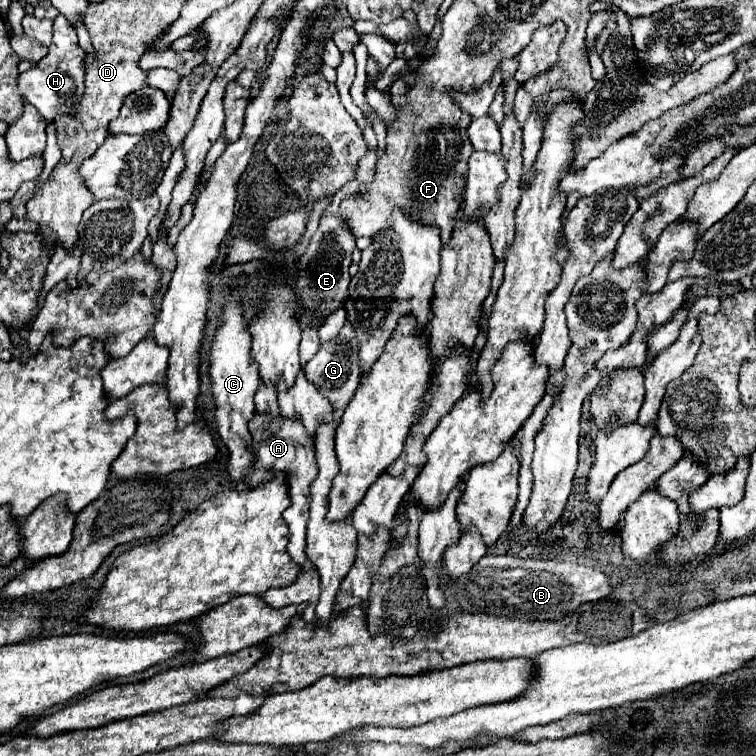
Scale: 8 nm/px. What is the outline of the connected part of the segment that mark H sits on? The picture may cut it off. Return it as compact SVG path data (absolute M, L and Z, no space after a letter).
M58 15L54 19L54 37L50 43L50 53L34 69L18 77L18 87L22 97L30 101L38 109L38 113L48 121L52 121L60 111L76 111L76 103L84 91L82 61L84 61L84 49L78 45L76 29L70 25L70 21L64 15Z

